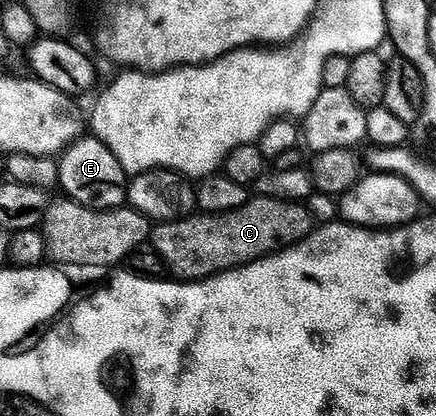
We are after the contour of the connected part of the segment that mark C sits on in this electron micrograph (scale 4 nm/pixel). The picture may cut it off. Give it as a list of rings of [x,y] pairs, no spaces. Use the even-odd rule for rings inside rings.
[[[252,197],[233,212],[204,214],[196,212],[175,222],[158,223],[151,231],[150,245],[172,270],[176,279],[201,282],[226,270],[236,270],[262,258],[268,258],[280,247],[295,246],[316,229],[317,221],[301,202],[282,202],[276,198]]]

